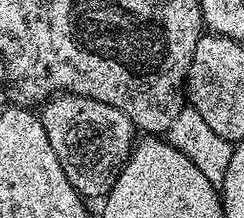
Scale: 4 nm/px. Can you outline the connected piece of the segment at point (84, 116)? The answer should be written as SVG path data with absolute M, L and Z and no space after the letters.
M57 94L42 107L41 117L45 136L49 136L69 184L84 199L106 198L137 145L137 131L129 116L109 104L101 104L101 100L80 94Z

